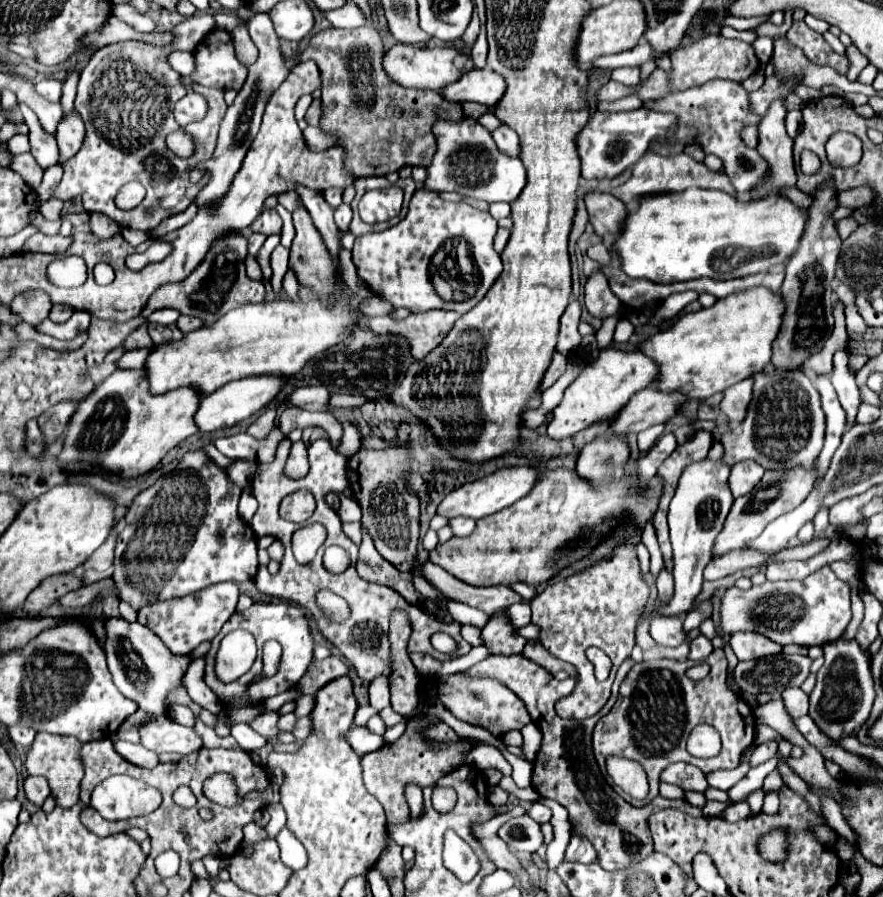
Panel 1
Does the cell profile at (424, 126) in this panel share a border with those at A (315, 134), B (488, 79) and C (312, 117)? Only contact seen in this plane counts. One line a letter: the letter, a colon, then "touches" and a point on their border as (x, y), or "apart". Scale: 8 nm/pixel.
A: touches (330, 132)
B: touches (448, 99)
C: touches (321, 111)

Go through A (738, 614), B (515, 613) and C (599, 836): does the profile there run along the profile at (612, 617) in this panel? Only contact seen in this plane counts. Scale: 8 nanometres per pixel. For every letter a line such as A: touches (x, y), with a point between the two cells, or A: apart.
A: apart
B: touches (531, 612)
C: touches (596, 712)

